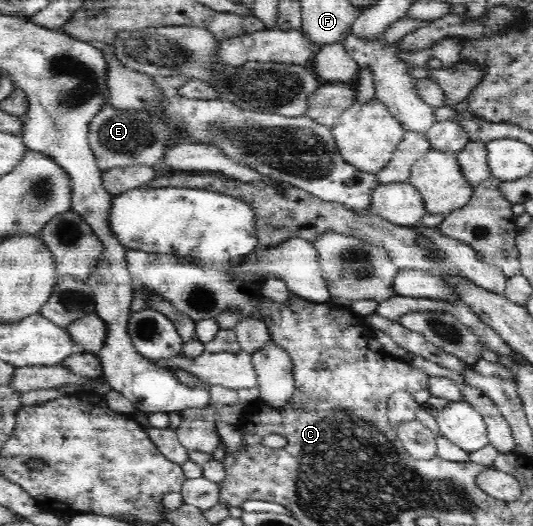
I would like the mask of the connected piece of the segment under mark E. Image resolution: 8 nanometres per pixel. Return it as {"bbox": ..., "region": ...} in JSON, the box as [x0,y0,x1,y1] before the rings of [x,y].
{"bbox":[88,92,380,212],"region":[[[169,92],[152,112],[104,106],[88,126],[88,141],[102,172],[115,167],[147,165],[164,158],[164,150],[178,135],[210,143],[239,164],[301,188],[325,201],[342,203],[352,212],[372,210],[372,192],[380,185],[377,174],[361,172],[341,157],[332,127],[316,123],[308,115],[282,116],[249,111],[228,100],[195,100]]]}

